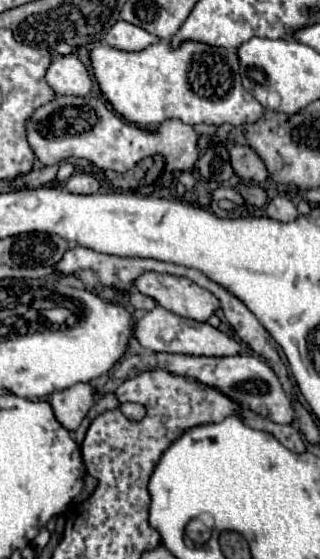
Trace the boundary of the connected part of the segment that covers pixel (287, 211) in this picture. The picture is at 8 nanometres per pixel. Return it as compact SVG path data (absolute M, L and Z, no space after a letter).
M276 196L268 202L266 206L266 214L274 220L280 220L280 222L294 222L294 218L298 218L298 210L296 206L284 198L284 196Z

